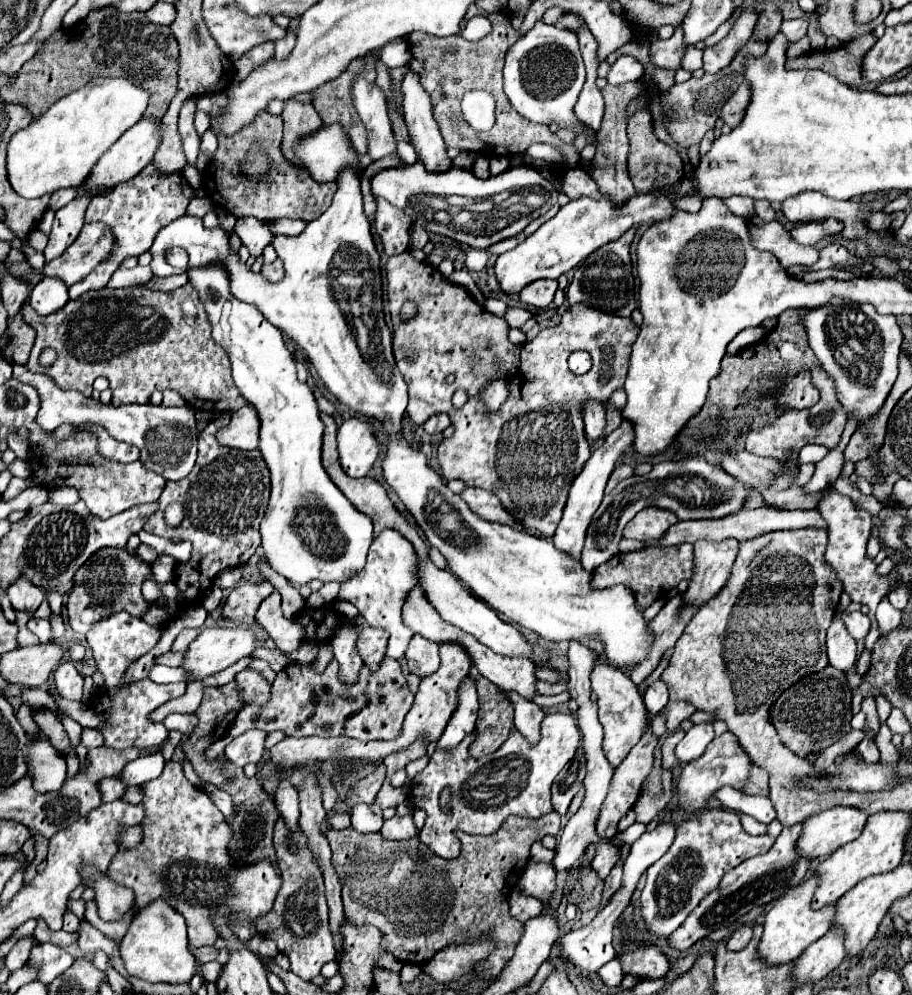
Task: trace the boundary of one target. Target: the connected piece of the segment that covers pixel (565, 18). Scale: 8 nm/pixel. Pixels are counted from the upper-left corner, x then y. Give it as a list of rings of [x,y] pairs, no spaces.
[[[566,13],[553,25],[559,29],[570,29],[576,31],[581,24],[581,18],[573,13]]]

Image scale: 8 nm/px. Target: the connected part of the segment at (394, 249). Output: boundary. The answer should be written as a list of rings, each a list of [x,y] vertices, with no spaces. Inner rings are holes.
[[[378,199],[378,211],[374,215],[374,229],[382,239],[386,255],[398,255],[408,249],[412,219],[400,211],[398,207],[390,205],[384,199]]]

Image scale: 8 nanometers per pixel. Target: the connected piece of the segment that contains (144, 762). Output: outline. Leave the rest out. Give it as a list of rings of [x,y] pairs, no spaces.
[[[162,753],[140,756],[124,767],[120,780],[126,785],[144,785],[156,779],[162,773],[162,769],[164,769]]]

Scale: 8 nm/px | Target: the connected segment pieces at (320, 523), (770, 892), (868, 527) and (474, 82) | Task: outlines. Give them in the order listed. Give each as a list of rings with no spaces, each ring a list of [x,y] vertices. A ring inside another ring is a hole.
[[[210,263],[208,267],[190,267],[186,275],[192,287],[196,287],[200,303],[206,309],[208,321],[212,325],[212,339],[222,349],[226,349],[232,361],[232,379],[236,387],[248,399],[248,403],[258,409],[260,415],[260,451],[272,475],[270,503],[260,523],[262,549],[270,567],[294,585],[306,585],[310,579],[338,583],[346,581],[366,563],[368,547],[372,543],[372,521],[360,511],[356,511],[356,507],[352,507],[352,503],[348,503],[348,499],[344,499],[344,495],[336,491],[336,485],[328,479],[320,463],[324,423],[320,421],[320,411],[312,389],[296,379],[296,365],[292,355],[284,347],[282,331],[276,325],[268,323],[268,319],[260,315],[258,307],[238,301],[230,293],[228,271],[222,263]]]
[[[796,823],[792,827],[784,827],[784,831],[774,841],[774,845],[768,853],[752,857],[752,859],[740,863],[740,867],[734,867],[730,873],[726,873],[724,879],[720,881],[720,885],[706,899],[702,899],[700,905],[680,925],[680,929],[676,929],[668,937],[670,945],[684,951],[684,949],[692,947],[696,941],[704,939],[708,933],[734,923],[740,915],[748,913],[752,907],[762,905],[762,903],[764,905],[774,903],[788,889],[796,887],[806,877],[806,873],[812,865],[812,859],[800,855],[798,847],[796,847],[796,839],[800,839],[800,831],[802,831],[802,823]]]
[[[835,489],[822,492],[818,502],[818,511],[828,525],[828,547],[826,547],[826,563],[836,571],[836,577],[842,581],[844,591],[850,595],[854,603],[870,607],[870,613],[890,591],[890,577],[876,575],[876,561],[866,555],[866,543],[872,533],[872,515],[868,511],[856,509],[849,497],[838,493]]]
[[[506,11],[490,13],[486,15],[492,23],[492,31],[480,39],[478,43],[466,41],[460,33],[452,37],[432,37],[424,33],[412,33],[408,35],[408,43],[414,51],[414,57],[424,63],[424,75],[420,75],[420,83],[432,97],[432,109],[434,109],[434,119],[440,125],[442,137],[446,147],[456,147],[460,151],[472,151],[472,153],[482,153],[482,155],[516,155],[524,153],[530,145],[534,143],[550,143],[558,147],[564,153],[564,165],[566,167],[576,167],[580,161],[580,155],[572,143],[560,141],[556,133],[548,129],[548,125],[538,125],[522,115],[518,115],[512,105],[508,103],[508,97],[502,91],[502,67],[504,67],[504,53],[508,47],[512,47],[520,39],[520,31],[516,31],[510,25],[510,15]],[[448,47],[454,47],[448,51]],[[472,89],[484,89],[496,95],[496,123],[490,131],[478,133],[472,131],[460,113],[460,101],[466,91]]]

